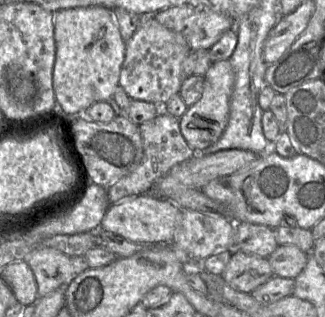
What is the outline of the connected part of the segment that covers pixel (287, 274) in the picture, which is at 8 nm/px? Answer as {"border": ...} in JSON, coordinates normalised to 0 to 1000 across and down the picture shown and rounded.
{"border":[[[858,773],[825,811],[843,871],[908,880],[942,842],[951,801],[908,773]]]}

